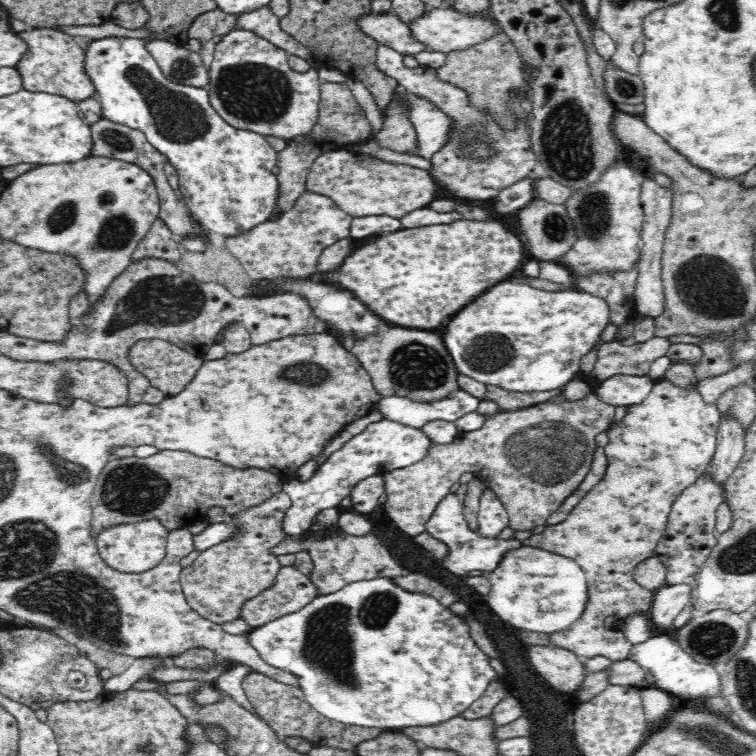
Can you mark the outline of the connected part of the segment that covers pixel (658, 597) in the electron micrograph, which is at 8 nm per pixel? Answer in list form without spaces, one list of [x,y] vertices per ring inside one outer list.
[[[682,583],[665,585],[653,594],[649,610],[651,624],[660,634],[672,630],[674,620],[688,605],[691,605],[690,585]]]

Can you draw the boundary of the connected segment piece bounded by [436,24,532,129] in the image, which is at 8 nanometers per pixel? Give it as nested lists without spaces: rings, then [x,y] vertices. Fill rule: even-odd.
[[[497,24],[497,34],[492,39],[478,42],[466,50],[446,53],[446,64],[436,69],[436,74],[442,81],[464,89],[470,103],[478,109],[486,109],[502,129],[513,129],[515,120],[520,117],[526,119],[528,126],[532,120],[530,99],[521,90],[525,83],[522,64],[517,48]]]

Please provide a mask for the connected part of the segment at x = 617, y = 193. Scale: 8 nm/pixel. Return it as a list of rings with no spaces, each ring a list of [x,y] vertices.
[[[624,158],[610,166],[596,182],[573,190],[565,207],[577,236],[570,250],[561,256],[573,272],[588,276],[592,272],[628,272],[641,257],[641,230],[645,219],[641,207],[641,186],[645,174]]]

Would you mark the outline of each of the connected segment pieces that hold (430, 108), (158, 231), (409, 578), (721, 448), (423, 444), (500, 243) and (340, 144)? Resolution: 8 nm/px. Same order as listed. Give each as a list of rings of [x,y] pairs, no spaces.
[[[406,91],[405,99],[408,105],[408,117],[418,137],[416,155],[431,160],[433,154],[448,142],[453,120],[425,98]]]
[[[158,218],[139,242],[131,256],[131,261],[139,261],[143,258],[159,258],[177,263],[181,257],[181,249],[178,239],[166,223]]]
[[[417,571],[409,572],[407,575],[397,576],[392,578],[392,581],[398,586],[402,586],[404,590],[411,593],[424,593],[434,597],[441,603],[441,605],[448,606],[460,600],[452,589],[447,588],[432,577],[428,577],[423,573]]]
[[[721,416],[718,425],[717,444],[709,472],[716,483],[723,484],[734,472],[735,466],[743,458],[745,452],[745,430],[734,418]]]
[[[388,419],[368,424],[364,432],[351,440],[344,441],[344,446],[340,450],[332,452],[312,478],[307,481],[298,481],[296,478],[284,481],[282,491],[289,495],[292,502],[282,522],[284,533],[292,536],[308,533],[318,512],[340,508],[342,500],[350,496],[354,486],[361,480],[374,475],[383,475],[422,460],[428,453],[430,444],[431,440],[422,429]]]
[[[492,218],[484,221],[461,219],[450,222],[449,224],[428,225],[409,229],[402,228],[395,232],[379,235],[370,243],[354,249],[336,270],[325,273],[314,272],[308,275],[307,278],[310,280],[321,280],[332,285],[337,284],[337,286],[341,286],[343,289],[353,293],[362,304],[365,304],[370,310],[380,316],[380,318],[398,327],[419,329],[424,332],[424,330],[434,330],[434,328],[440,328],[440,326],[447,324],[454,314],[458,314],[458,311],[462,310],[466,304],[474,302],[480,294],[486,292],[486,289],[496,285],[498,282],[502,282],[502,280],[506,281],[508,276],[512,276],[518,270],[518,266],[522,266],[522,262],[524,262],[524,244],[520,242],[518,236],[514,236],[512,232],[508,232],[500,220],[494,220]]]
[[[322,82],[321,97],[318,103],[318,118],[312,130],[305,135],[292,137],[286,147],[277,152],[278,172],[278,202],[270,221],[275,221],[280,215],[292,208],[296,199],[306,192],[306,179],[312,163],[318,156],[331,150],[342,150],[356,142],[365,142],[372,138],[372,126],[360,105],[352,96],[346,83]]]

